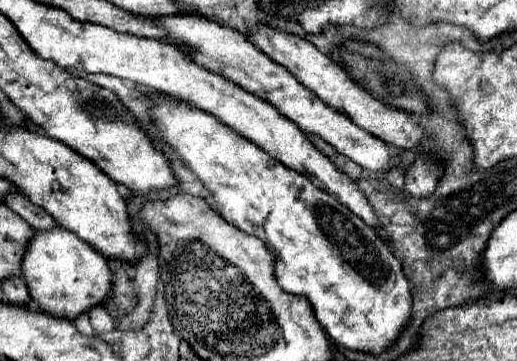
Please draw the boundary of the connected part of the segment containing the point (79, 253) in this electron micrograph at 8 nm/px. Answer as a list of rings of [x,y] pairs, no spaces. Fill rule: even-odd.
[[[62,227],[34,231],[34,241],[30,241],[30,249],[26,249],[22,273],[32,301],[38,303],[44,313],[68,321],[78,319],[92,307],[106,305],[108,293],[114,287],[108,261],[90,245],[86,245],[86,241]]]

